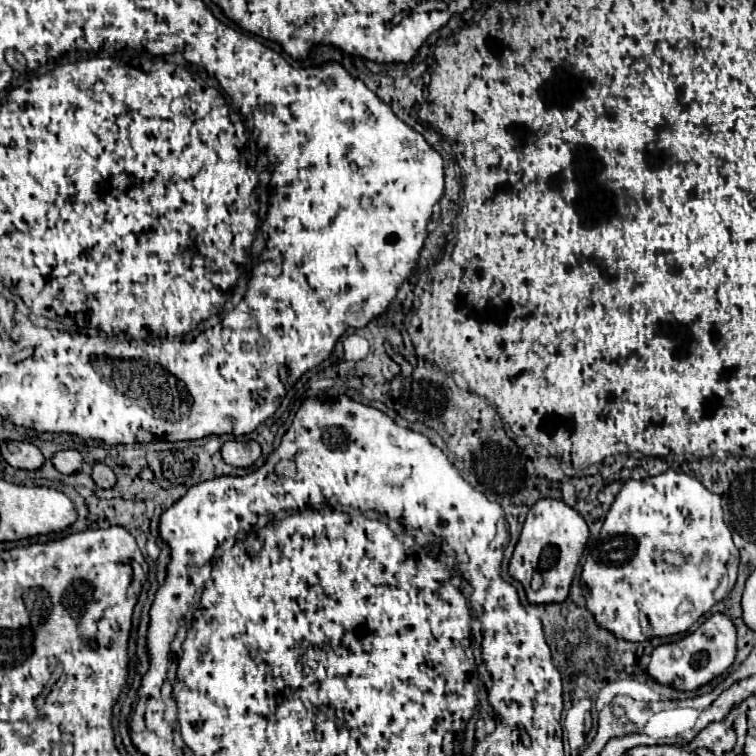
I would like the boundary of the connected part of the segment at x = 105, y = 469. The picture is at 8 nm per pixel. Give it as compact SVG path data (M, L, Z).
M95 464L91 476L93 476L93 480L95 480L95 484L99 488L113 488L115 482L117 482L113 470L109 466L105 466L105 464Z

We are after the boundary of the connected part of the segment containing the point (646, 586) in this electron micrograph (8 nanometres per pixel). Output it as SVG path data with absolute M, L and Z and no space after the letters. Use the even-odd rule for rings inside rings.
M667 470L643 482L627 480L611 504L599 532L595 550L587 556L581 582L587 588L587 610L599 628L619 640L643 642L683 634L693 622L725 600L735 586L739 550L731 540L731 530L723 522L721 498L709 492L695 476Z

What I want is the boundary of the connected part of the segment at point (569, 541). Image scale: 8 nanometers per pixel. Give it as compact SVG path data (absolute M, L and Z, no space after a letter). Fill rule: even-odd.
M543 498L529 510L519 542L509 560L509 576L523 584L529 604L553 604L567 598L587 538L589 528L581 514L561 500ZM535 572L543 578L543 586L539 590L531 588L531 578Z

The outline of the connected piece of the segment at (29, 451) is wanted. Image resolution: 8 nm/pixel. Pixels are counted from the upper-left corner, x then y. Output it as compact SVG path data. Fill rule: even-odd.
M3 442L1 454L13 468L21 470L39 470L45 462L41 450L29 442Z

